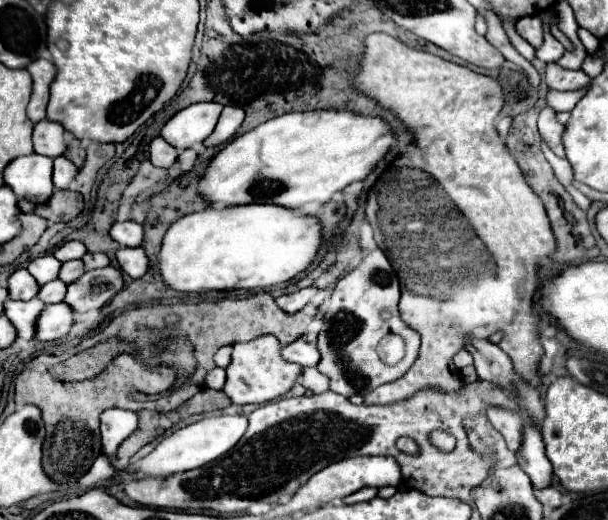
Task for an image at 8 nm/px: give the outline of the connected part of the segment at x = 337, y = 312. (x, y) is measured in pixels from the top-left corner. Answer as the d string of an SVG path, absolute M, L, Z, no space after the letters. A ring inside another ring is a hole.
M373 249L371 253L367 253L357 269L353 269L341 281L337 281L325 309L325 325L317 341L317 347L321 351L321 361L317 369L331 379L331 391L345 397L357 393L365 395L367 389L371 391L383 383L397 381L409 371L409 367L415 363L419 355L419 333L413 331L399 317L397 303L399 303L399 281L389 259L381 249ZM387 333L397 333L407 343L407 353L403 361L393 367L385 365L375 351L377 343Z

